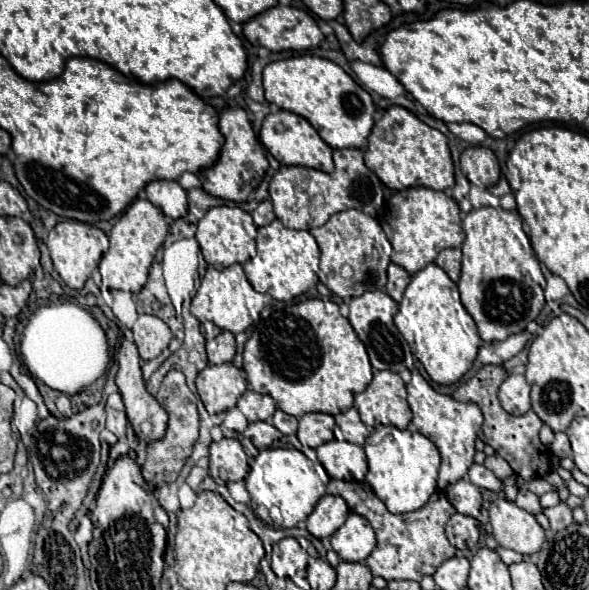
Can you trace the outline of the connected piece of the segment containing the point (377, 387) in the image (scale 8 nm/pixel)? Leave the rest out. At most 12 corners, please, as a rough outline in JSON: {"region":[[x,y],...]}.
{"region":[[377,370],[355,408],[367,426],[411,422],[405,382]]}

